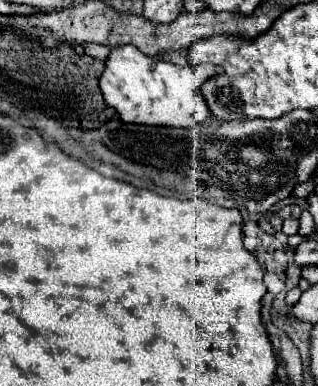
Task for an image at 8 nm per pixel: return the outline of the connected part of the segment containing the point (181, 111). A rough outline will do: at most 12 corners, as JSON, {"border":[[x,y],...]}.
{"border":[[136,46],[106,58],[100,90],[128,124],[194,128],[214,64]]}

